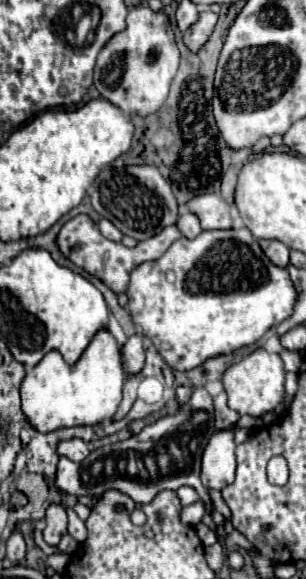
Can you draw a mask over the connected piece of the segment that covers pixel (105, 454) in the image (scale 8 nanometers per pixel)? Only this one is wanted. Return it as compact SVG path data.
M194 388L188 404L184 404L176 414L164 416L158 422L142 428L140 434L134 434L122 442L100 446L82 462L72 462L62 456L56 472L56 486L74 496L96 498L100 498L106 490L118 490L128 494L136 504L150 504L164 490L192 486L198 490L206 506L212 508L206 488L200 482L202 452L210 436L216 432L212 422L214 408L210 394L204 388Z

